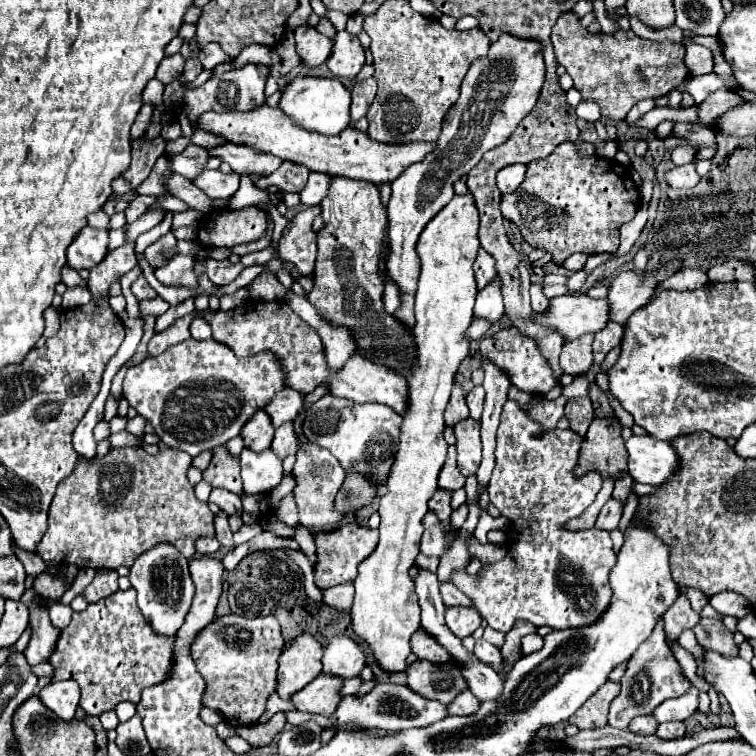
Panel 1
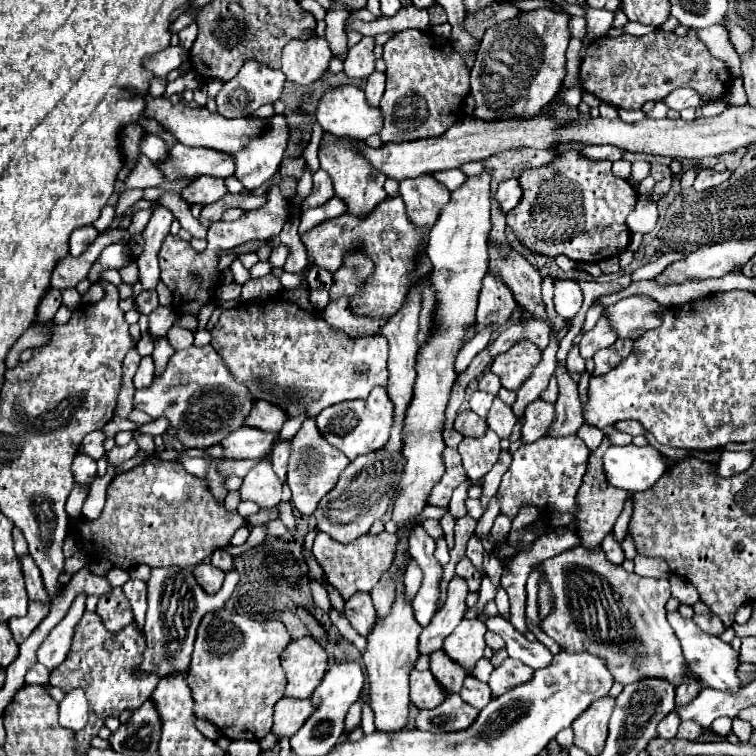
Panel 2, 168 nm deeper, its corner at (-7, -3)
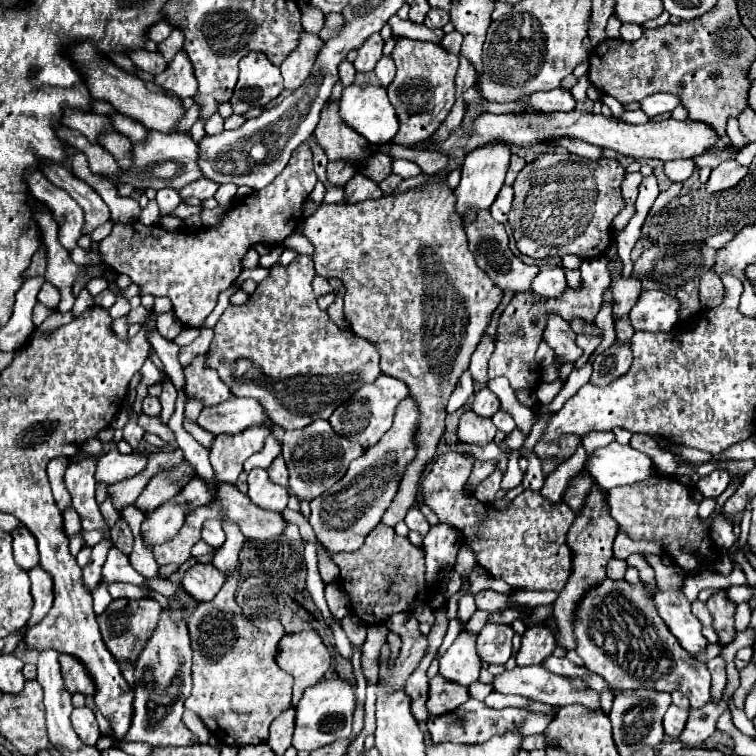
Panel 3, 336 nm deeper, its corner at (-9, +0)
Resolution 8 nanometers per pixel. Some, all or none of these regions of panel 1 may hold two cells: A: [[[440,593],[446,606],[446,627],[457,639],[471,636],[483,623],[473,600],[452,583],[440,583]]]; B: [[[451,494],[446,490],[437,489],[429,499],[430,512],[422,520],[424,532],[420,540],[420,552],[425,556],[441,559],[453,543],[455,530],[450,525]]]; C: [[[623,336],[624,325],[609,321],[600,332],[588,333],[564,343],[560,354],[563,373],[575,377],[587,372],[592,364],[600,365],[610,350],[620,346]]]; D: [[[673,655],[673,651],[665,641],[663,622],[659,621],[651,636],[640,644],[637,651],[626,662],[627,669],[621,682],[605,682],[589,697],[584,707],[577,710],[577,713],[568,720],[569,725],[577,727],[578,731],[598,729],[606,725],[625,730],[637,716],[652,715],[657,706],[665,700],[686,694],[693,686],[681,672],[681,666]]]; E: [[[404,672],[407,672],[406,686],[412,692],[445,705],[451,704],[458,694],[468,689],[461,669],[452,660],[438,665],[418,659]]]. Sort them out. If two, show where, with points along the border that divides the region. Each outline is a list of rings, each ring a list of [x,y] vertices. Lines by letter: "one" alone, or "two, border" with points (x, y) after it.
A: two, border (446, 607), (453, 605), (475, 608)
B: two, border (430, 510), (445, 532), (452, 531)
C: two, border (594, 333), (591, 342), (593, 363)
D: two, border (620, 683), (619, 690), (610, 702), (607, 710), (608, 724)
E: one

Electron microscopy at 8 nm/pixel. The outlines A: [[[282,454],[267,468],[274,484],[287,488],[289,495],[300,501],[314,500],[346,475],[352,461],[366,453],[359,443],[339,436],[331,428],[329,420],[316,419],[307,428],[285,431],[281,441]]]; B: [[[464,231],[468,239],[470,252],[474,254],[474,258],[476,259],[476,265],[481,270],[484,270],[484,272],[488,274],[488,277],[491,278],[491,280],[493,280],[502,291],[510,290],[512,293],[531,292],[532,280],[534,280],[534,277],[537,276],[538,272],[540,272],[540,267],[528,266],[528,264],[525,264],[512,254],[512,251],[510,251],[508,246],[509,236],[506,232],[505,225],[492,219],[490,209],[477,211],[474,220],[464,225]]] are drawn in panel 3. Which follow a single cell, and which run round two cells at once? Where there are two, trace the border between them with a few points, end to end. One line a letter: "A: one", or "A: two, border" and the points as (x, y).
A: two, border (281, 454), (288, 470), (287, 487)
B: one

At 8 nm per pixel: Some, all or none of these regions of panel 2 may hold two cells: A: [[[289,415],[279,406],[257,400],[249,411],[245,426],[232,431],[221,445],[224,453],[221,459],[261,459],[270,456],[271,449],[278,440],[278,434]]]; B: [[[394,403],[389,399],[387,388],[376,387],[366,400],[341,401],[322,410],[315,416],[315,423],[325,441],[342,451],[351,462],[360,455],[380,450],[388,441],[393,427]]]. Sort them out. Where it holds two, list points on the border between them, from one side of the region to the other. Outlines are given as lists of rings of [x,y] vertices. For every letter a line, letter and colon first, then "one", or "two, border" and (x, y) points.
A: two, border (245, 426), (255, 426), (258, 429), (276, 434)
B: one

